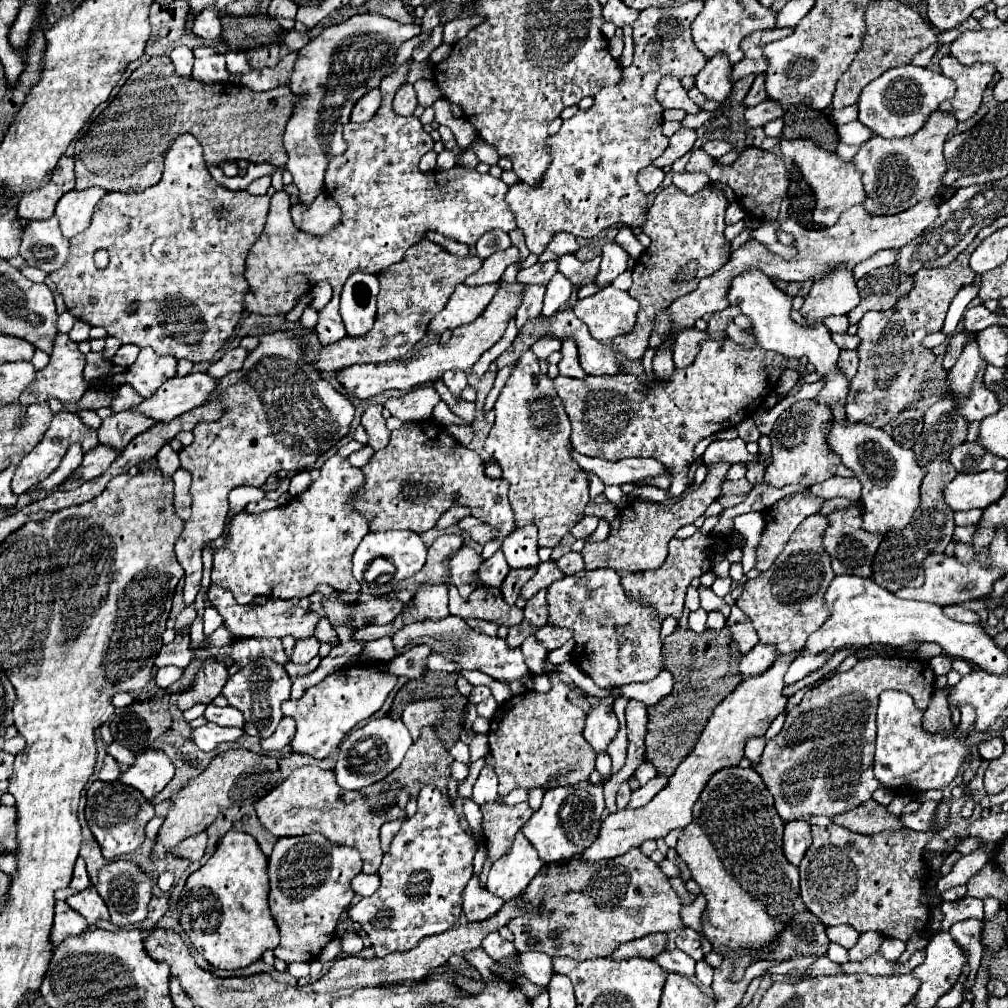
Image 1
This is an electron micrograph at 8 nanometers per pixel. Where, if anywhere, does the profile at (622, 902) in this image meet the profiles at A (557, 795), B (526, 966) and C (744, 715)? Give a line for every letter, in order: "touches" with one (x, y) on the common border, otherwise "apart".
A: touches (562, 861)
B: touches (537, 951)
C: touches (608, 858)

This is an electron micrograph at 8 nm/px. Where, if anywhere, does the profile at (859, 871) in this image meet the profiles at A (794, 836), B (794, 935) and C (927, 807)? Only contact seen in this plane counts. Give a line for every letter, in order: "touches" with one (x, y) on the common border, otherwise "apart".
A: touches (808, 848)
B: touches (818, 917)
C: touches (930, 826)

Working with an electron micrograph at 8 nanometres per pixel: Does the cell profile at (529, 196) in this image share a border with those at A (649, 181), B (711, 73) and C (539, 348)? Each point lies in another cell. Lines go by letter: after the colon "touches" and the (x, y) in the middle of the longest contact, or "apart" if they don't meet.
A: touches (637, 179)
B: touches (702, 68)
C: apart

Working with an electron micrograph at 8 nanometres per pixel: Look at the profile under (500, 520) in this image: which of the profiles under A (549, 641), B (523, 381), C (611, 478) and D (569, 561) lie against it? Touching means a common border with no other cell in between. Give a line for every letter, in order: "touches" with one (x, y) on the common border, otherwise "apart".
A: apart
B: touches (509, 501)
C: apart
D: apart

